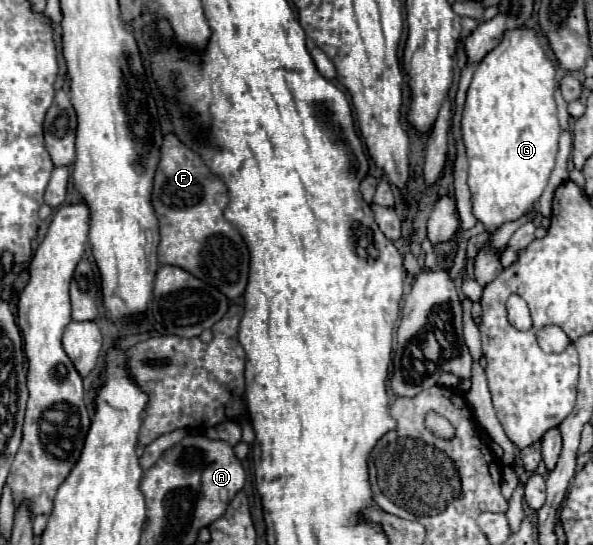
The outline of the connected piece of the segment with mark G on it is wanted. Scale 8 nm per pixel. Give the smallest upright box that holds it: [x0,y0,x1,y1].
[461,28,559,234]

